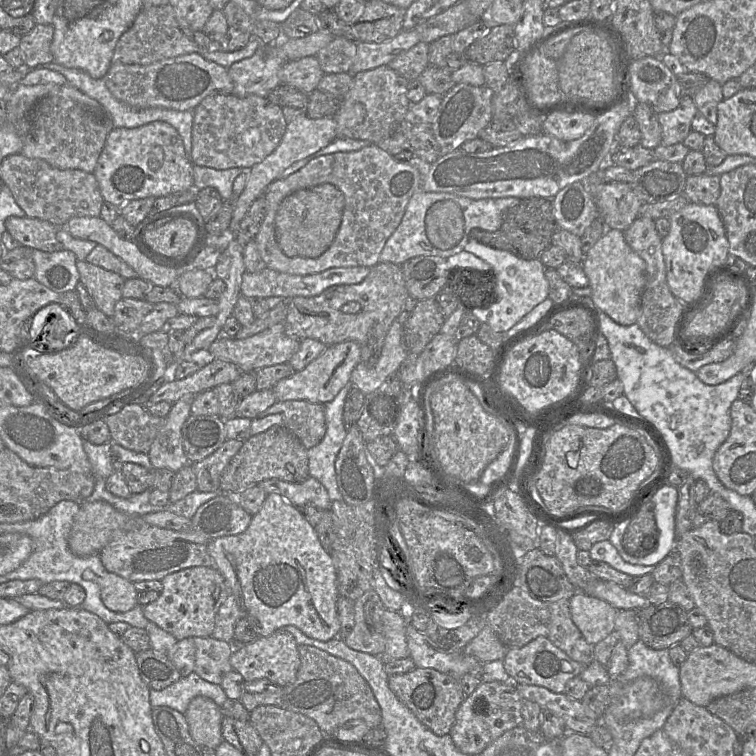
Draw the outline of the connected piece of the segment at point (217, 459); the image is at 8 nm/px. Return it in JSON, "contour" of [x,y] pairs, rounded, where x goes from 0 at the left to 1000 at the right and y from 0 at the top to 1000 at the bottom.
{"contour":[[[300,581],[279,602],[269,608],[253,612],[261,634],[261,648],[265,651],[291,649],[291,634],[295,622],[308,603],[320,591],[321,583]]]}

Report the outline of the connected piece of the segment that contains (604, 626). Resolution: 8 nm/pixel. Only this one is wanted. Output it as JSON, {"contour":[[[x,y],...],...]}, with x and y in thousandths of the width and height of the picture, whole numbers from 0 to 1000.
{"contour":[[[763,782],[753,800],[759,825],[779,852],[787,854],[813,833],[817,806],[800,794]]]}

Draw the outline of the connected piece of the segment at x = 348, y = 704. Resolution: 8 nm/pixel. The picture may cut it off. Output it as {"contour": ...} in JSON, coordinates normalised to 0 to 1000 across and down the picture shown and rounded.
{"contour":[[[396,853],[397,884],[390,901],[376,910],[373,937],[414,951],[430,978],[448,978],[444,966],[463,952],[480,952],[491,963],[505,962],[504,937],[485,901],[462,876],[410,853]]]}

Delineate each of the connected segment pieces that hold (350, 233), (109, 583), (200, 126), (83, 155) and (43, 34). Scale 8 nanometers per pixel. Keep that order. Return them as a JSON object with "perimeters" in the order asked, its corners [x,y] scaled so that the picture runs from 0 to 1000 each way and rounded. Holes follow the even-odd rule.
{"perimeters":[[[[499,192],[472,200],[443,201],[411,212],[378,235],[365,237],[349,253],[352,282],[337,319],[345,340],[357,356],[410,364],[442,353],[493,353],[503,345],[507,327],[528,299],[538,270],[557,245],[557,230],[548,218],[524,213]],[[425,243],[440,243],[456,259],[451,298],[438,325],[422,340],[382,340],[369,327],[364,287],[372,267],[389,254]]],[[[148,757],[136,763],[127,761],[124,767],[132,774],[134,794],[143,806],[168,810],[183,800],[183,782],[176,770]]],[[[278,126],[255,147],[253,213],[286,225],[332,224],[366,196],[380,167],[372,142],[340,126]]],[[[45,91],[25,110],[36,114],[63,110],[75,112],[40,148],[40,173],[26,204],[36,209],[56,210],[75,224],[103,224],[123,229],[140,183],[151,169],[146,149],[130,134],[93,112],[82,98],[71,93]]],[[[48,32],[34,46],[29,48],[25,63],[30,70],[30,85],[48,90],[56,85],[71,82],[66,62],[70,53],[69,32]]]]}

